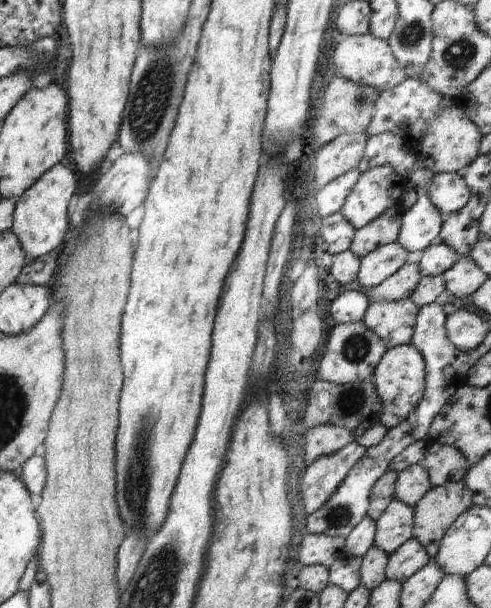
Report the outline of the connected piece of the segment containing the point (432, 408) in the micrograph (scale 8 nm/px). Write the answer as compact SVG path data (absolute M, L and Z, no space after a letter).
M435 302L419 309L417 323L414 327L411 344L416 347L425 362L425 389L420 402L412 412L411 418L415 427L413 432L415 441L427 441L431 422L450 400L450 397L460 387L467 384L468 371L472 367L469 353L460 352L454 345L450 344L446 336L445 324L447 317L442 305Z

